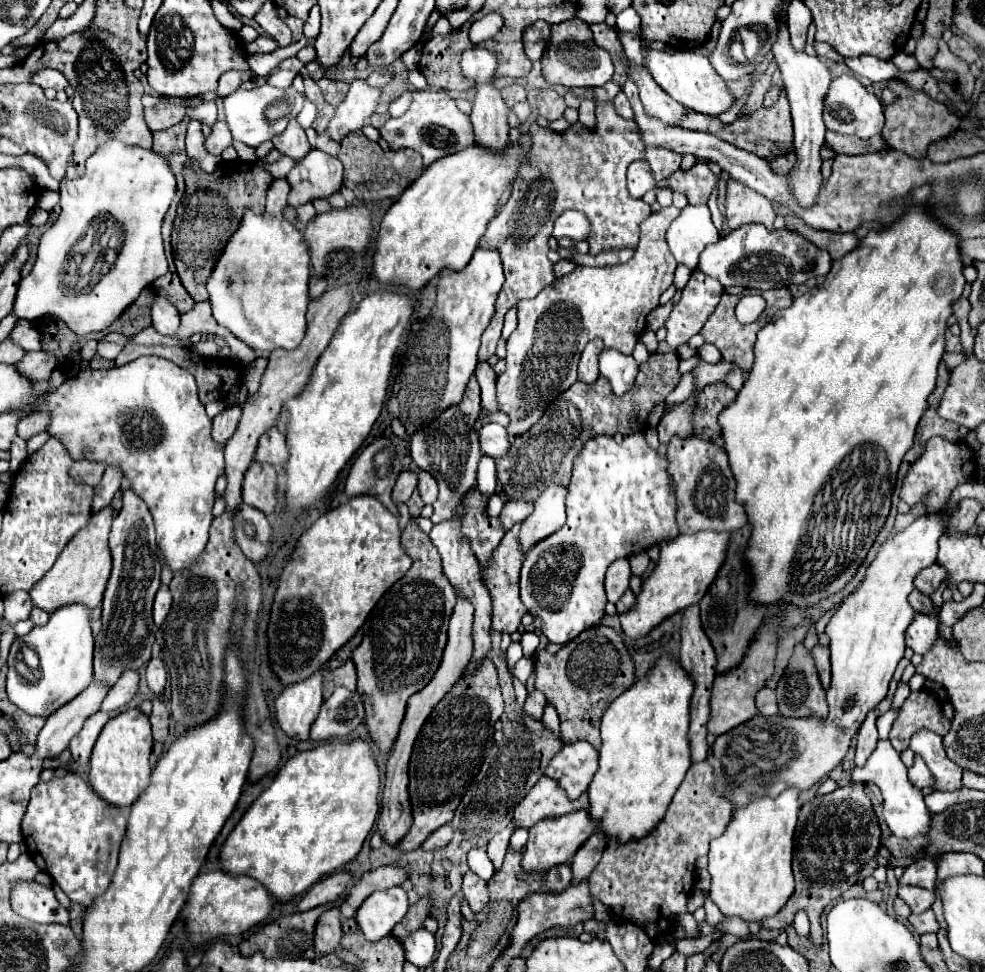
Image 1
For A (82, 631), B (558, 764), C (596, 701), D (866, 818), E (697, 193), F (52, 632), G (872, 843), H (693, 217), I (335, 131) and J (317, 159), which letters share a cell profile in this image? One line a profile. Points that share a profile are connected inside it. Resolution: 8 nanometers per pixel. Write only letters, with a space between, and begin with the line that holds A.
A F
B
C
D G
E
H
I
J

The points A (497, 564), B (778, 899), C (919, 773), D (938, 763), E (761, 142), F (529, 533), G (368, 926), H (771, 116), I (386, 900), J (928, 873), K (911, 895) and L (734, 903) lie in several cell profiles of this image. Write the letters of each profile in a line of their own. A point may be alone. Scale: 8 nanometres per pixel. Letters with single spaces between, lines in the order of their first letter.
A
B L
C
D
E H
F
G I
J
K

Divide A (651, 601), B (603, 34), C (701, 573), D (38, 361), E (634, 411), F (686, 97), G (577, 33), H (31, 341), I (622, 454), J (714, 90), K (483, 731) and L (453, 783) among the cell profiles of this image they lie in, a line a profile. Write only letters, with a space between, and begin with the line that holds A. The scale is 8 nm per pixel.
A C
B
D
E
F J
G
H
I
K L

